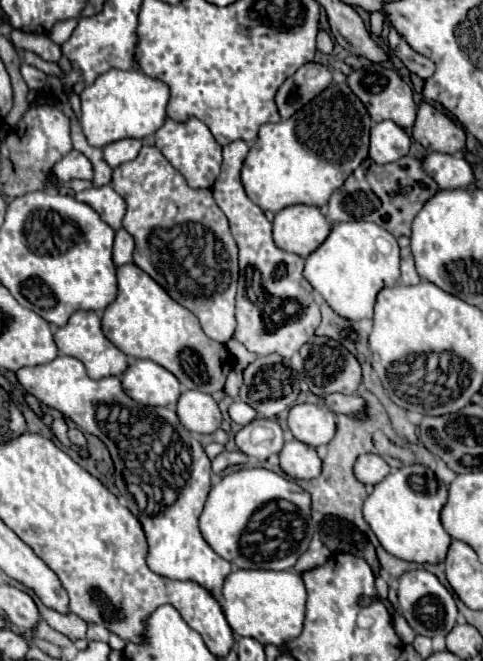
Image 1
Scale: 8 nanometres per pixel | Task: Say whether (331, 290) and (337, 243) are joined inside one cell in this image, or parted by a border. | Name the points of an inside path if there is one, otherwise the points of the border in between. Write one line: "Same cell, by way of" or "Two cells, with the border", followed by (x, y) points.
Same cell, by way of (332, 268)

